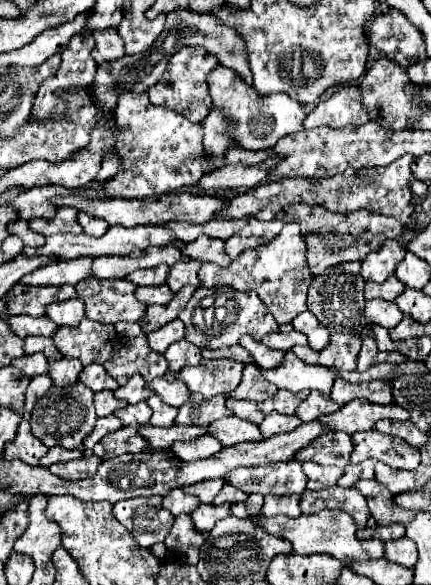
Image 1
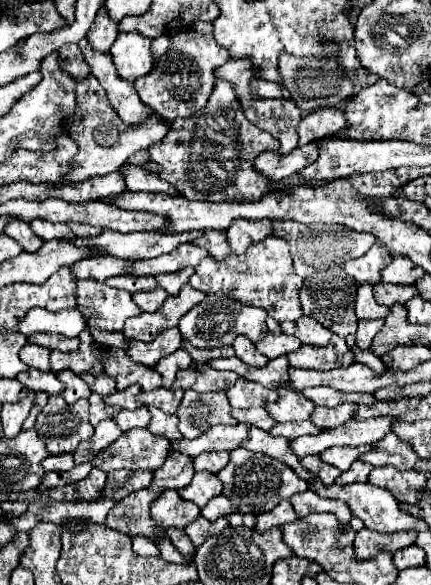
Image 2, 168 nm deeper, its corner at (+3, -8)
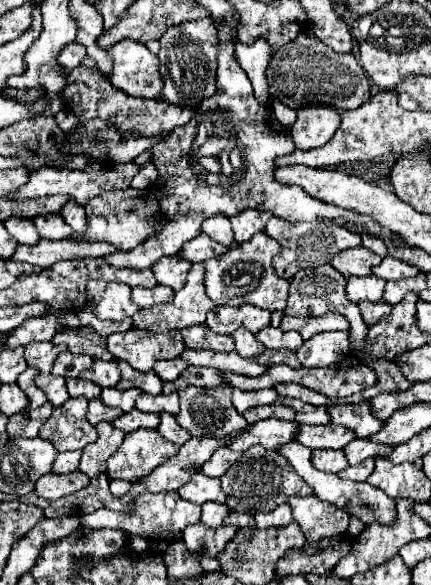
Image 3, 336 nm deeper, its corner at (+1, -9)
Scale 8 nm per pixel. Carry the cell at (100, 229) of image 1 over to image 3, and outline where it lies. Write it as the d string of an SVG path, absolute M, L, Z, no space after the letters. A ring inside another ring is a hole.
M70 196L70 200L62 206L60 214L62 214L62 218L66 220L66 224L72 226L72 230L76 230L76 232L80 232L80 234L86 230L86 214L84 214L84 208L82 208L72 196Z

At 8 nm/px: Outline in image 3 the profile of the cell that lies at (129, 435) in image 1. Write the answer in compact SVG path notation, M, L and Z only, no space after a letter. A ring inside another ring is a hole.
M140 428L138 432L126 434L122 448L108 460L108 476L136 482L178 454L178 448L156 430Z

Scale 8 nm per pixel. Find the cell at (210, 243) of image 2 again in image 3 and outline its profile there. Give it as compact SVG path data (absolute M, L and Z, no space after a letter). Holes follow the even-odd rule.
M212 216L210 220L206 220L202 224L202 232L208 234L212 240L220 242L220 244L226 244L226 246L234 246L234 232L232 232L232 226L230 226L230 218L228 216Z

